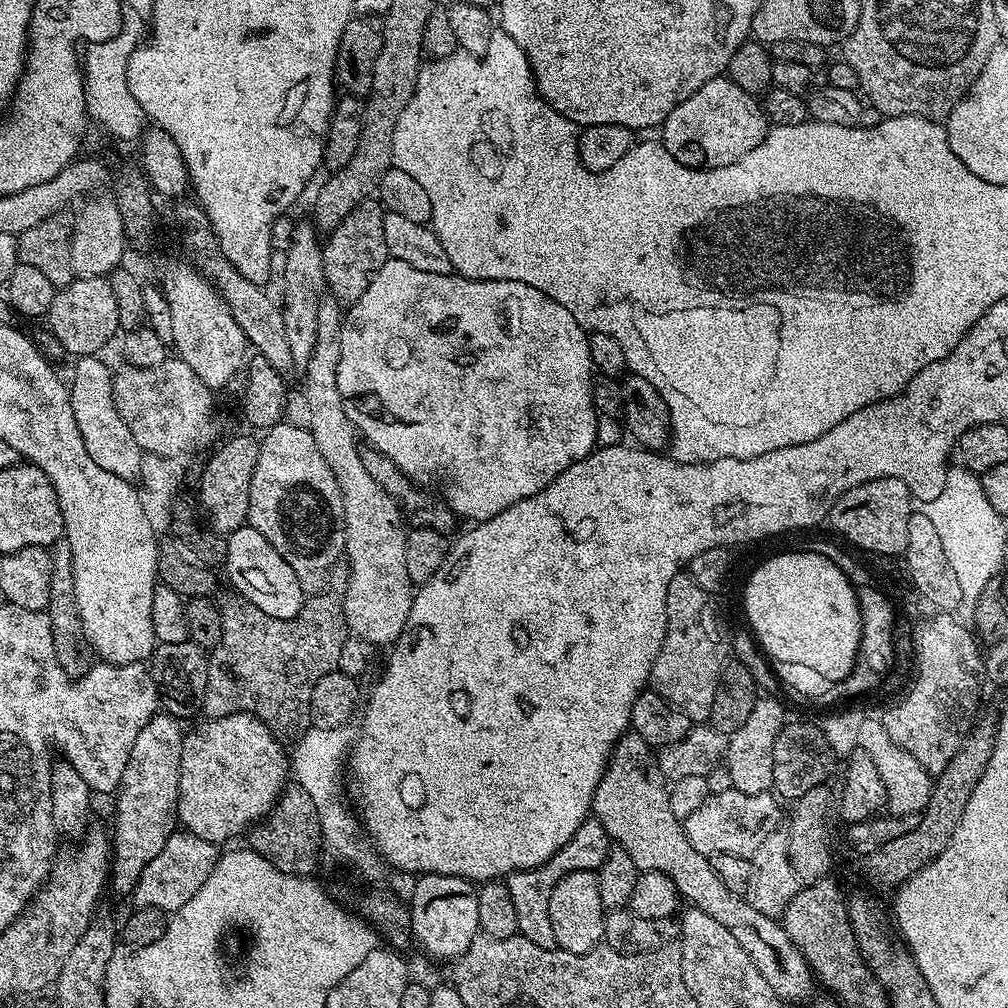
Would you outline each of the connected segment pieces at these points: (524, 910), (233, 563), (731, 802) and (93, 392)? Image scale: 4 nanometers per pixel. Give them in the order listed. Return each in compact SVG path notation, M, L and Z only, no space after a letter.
M589 818L578 826L574 832L574 838L558 850L558 854L550 857L545 864L537 868L527 868L521 872L513 872L507 877L506 883L510 890L510 896L514 898L514 911L518 914L518 933L525 936L534 946L542 946L542 950L554 950L557 948L554 938L554 925L550 922L550 894L554 886L571 872L591 872L599 869L600 863L608 857L610 841L602 822Z
M251 526L234 530L226 538L226 543L228 549L222 568L228 571L228 580L239 595L258 606L262 614L270 614L270 618L294 618L298 610L302 610L306 593L298 582L298 574L294 574L290 562L286 562L286 558L258 534L258 530Z
M733 787L725 792L709 795L708 800L702 802L698 810L694 810L694 814L690 814L682 821L684 833L686 838L690 838L690 844L698 850L698 854L703 856L711 858L718 854L734 854L750 858L754 850L758 850L758 846L762 846L762 842L766 842L766 838L770 838L770 834L774 834L781 827L780 806L782 806L781 801L771 791L762 794L742 794Z
M97 355L82 356L73 363L74 372L68 384L71 409L90 458L102 470L109 470L110 474L117 475L123 481L137 483L141 476L143 452L135 441L134 434L118 414L113 396L113 371L100 359L102 358Z

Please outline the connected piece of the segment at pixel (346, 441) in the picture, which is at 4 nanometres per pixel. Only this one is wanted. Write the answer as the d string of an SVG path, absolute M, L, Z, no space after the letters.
M330 294L321 295L314 350L302 366L304 412L308 415L306 427L312 433L314 446L318 446L318 454L326 458L340 487L344 511L343 555L346 560L348 556L348 585L342 595L344 621L348 623L349 633L369 646L391 646L406 626L414 595L413 582L406 574L406 528L399 524L402 520L400 505L370 478L366 466L362 466L358 436L348 422L344 399L338 394L341 323L340 301Z

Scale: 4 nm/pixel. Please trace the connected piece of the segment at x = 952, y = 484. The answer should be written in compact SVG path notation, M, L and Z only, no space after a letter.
M951 465L942 494L933 500L923 501L918 510L937 529L946 559L953 571L956 570L956 556L964 556L964 560L968 560L968 556L984 556L984 564L992 560L993 572L998 574L1003 569L1007 523L986 498L983 481L975 473L961 465Z

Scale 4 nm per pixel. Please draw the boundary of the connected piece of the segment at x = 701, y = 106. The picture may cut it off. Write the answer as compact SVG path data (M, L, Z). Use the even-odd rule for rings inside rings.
M715 76L706 86L702 86L686 102L674 106L672 113L665 118L662 125L662 142L678 162L682 162L691 168L717 168L718 166L730 166L742 158L742 154L750 154L754 146L758 146L764 135L770 130L770 121L764 114L761 101L750 95L742 86L738 86L733 80L724 76Z

